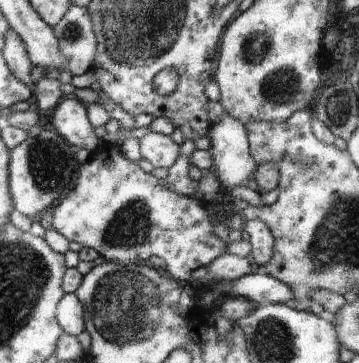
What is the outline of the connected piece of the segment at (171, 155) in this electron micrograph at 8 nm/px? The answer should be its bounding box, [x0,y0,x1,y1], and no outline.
[139,133,179,168]

